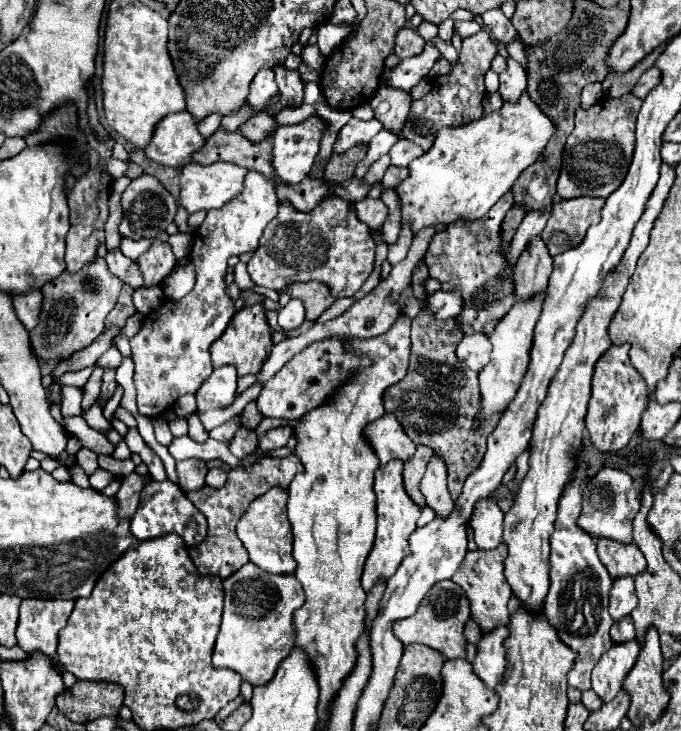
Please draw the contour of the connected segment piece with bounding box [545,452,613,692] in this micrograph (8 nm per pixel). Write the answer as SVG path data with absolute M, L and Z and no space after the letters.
M583 452L579 454L579 466L573 482L565 488L559 512L555 520L555 532L551 536L551 588L545 598L545 614L549 622L557 628L559 638L569 644L571 650L575 650L579 656L567 674L569 686L589 690L591 688L591 670L601 658L603 652L611 648L609 640L609 628L613 626L613 618L609 612L605 612L605 604L609 600L609 590L613 586L613 578L609 576L607 568L601 564L597 550L595 550L595 538L589 536L583 528L577 526L577 518L581 514L581 480L585 476L585 462Z

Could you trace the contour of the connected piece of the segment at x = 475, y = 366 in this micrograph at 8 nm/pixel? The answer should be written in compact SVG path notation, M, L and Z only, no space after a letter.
M481 332L465 336L457 344L457 358L475 372L479 372L489 362L489 354L491 354L491 342Z

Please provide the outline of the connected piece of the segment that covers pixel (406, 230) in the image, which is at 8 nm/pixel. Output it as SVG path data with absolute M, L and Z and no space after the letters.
M405 224L405 226L401 228L399 240L397 240L393 246L389 246L389 256L387 256L387 260L389 260L391 264L401 262L401 260L407 256L407 250L409 250L409 246L411 246L411 240L413 240L413 232L411 232L409 224Z

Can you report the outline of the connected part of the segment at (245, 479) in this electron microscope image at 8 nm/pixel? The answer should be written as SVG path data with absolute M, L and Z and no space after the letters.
M293 454L287 456L287 458L261 458L255 464L251 464L249 468L235 468L235 470L231 470L229 478L227 478L227 484L223 488L203 486L201 490L187 494L187 498L205 514L205 518L209 522L207 538L199 546L189 548L189 554L191 554L199 574L203 574L203 576L211 574L211 576L227 578L233 572L237 572L243 564L249 562L245 546L241 544L241 540L237 538L237 532L235 532L235 526L237 526L239 518L243 516L243 512L247 510L247 504L253 498L265 494L273 486L287 488L289 482L293 480L293 476L297 474L297 470L303 470L303 464Z

